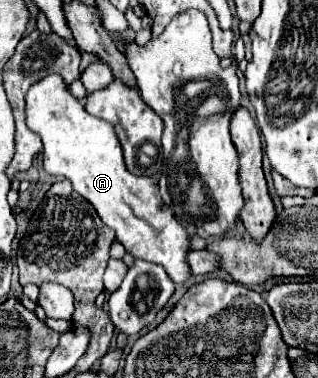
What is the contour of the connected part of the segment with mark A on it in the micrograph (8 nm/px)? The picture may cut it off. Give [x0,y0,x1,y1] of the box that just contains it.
[26,75,190,283]

